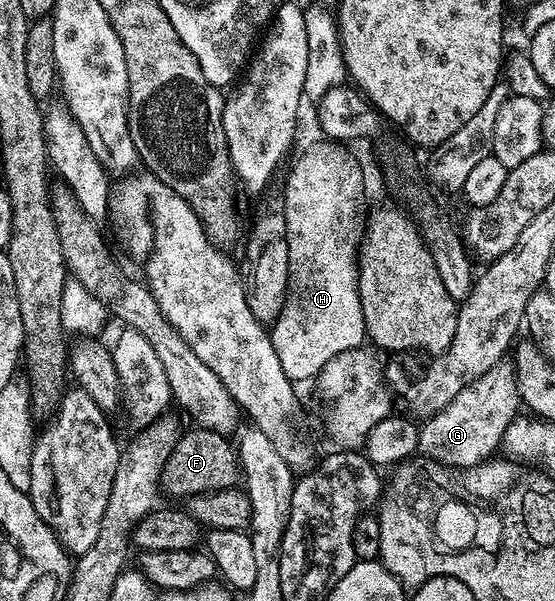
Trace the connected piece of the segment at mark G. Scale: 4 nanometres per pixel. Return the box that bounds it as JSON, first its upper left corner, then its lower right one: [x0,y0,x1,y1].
[419,358,521,470]

